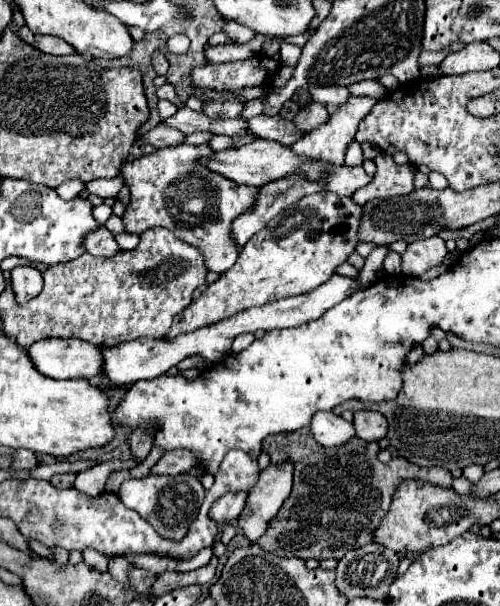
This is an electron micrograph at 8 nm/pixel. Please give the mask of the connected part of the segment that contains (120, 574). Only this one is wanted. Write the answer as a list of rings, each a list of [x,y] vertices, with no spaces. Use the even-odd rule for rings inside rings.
[[[116,556],[109,559],[108,571],[124,585],[125,589],[129,589],[129,576],[127,575],[130,568],[134,567],[127,559]],[[114,558],[114,559],[113,559]]]

